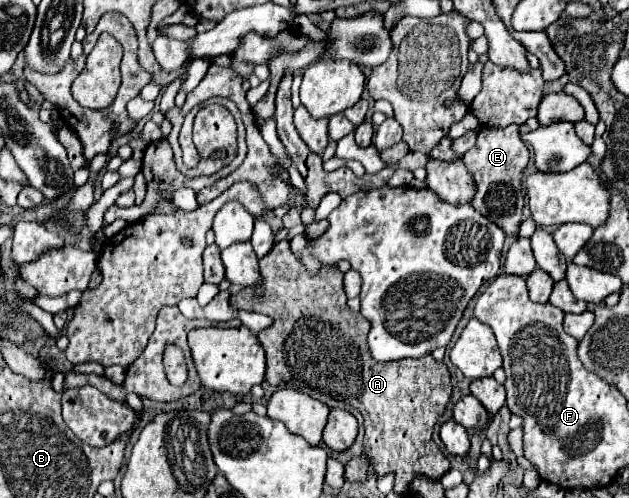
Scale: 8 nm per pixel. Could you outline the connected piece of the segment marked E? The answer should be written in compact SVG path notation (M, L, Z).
M512 125L504 129L482 127L476 137L476 145L470 151L466 151L462 159L476 181L476 195L472 197L470 205L478 213L488 217L494 225L498 225L508 237L518 235L518 227L522 221L522 209L524 209L522 173L528 165L528 155L530 153L518 135L518 127Z

